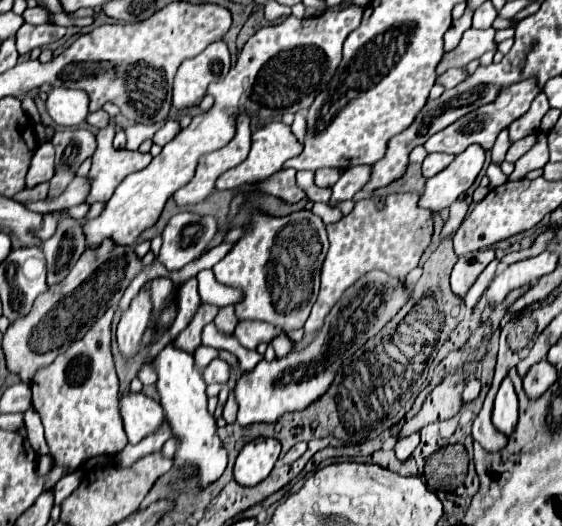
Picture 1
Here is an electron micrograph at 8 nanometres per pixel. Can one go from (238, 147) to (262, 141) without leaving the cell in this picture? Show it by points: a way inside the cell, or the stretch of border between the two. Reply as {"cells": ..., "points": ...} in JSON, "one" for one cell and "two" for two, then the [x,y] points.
{"cells":"two","points":[[216,191],[217,178],[220,178],[221,174],[224,174],[227,170],[241,164],[249,155],[252,146],[253,130]]}

